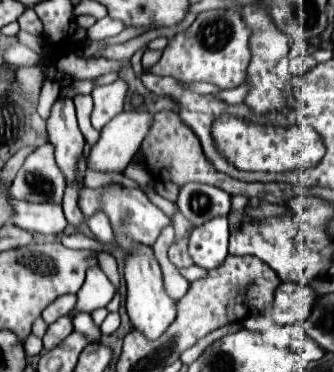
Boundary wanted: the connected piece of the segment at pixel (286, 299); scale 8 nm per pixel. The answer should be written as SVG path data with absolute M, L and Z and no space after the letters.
M282 282L274 292L272 306L266 310L266 314L276 324L302 322L310 314L310 304L314 302L314 296L316 294L308 286Z

